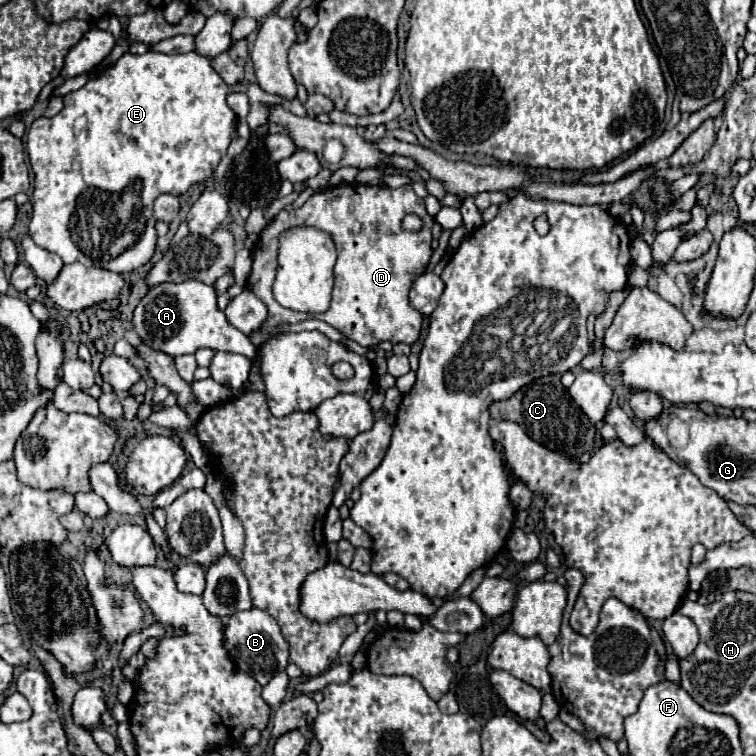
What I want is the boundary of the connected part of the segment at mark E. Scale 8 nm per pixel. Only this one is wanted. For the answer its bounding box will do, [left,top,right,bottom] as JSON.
[26,51,246,273]

